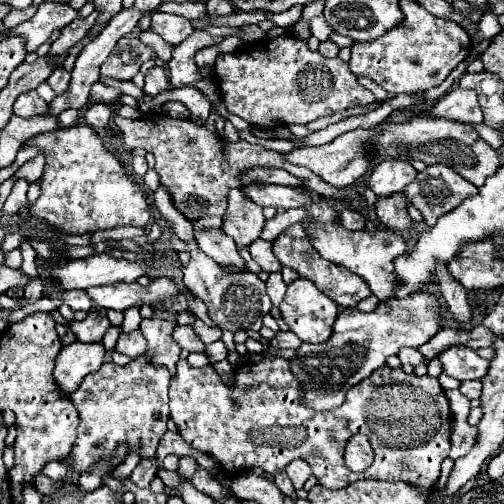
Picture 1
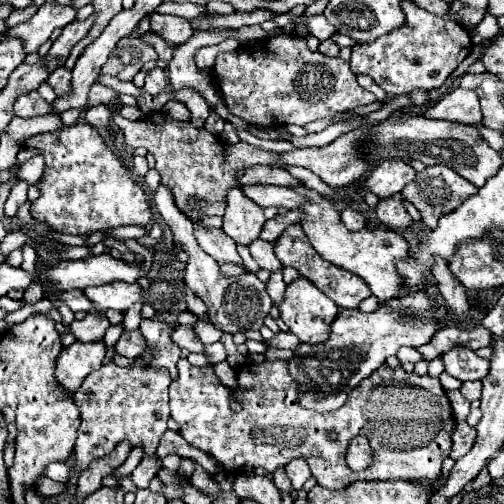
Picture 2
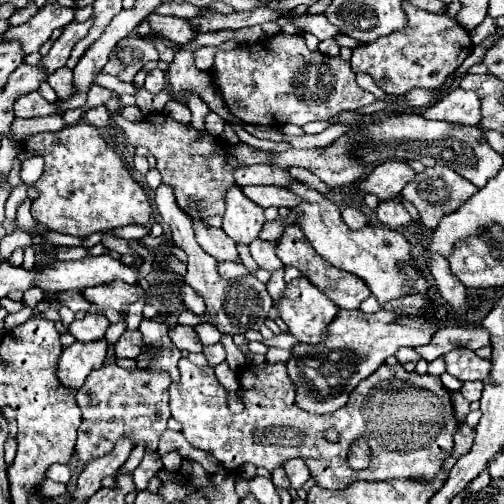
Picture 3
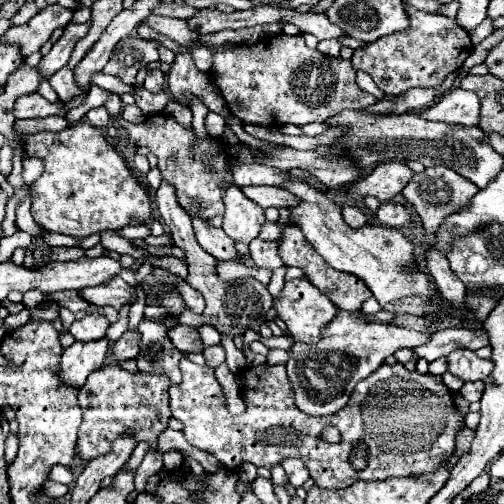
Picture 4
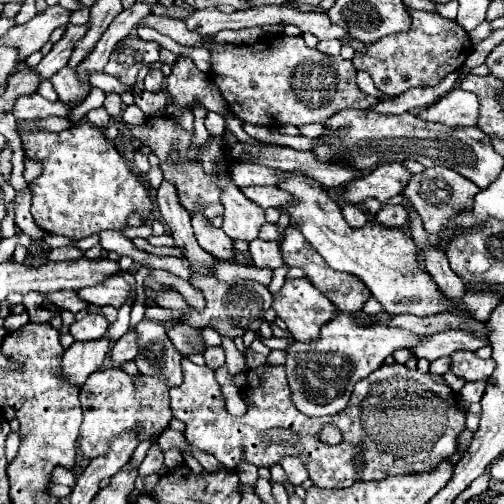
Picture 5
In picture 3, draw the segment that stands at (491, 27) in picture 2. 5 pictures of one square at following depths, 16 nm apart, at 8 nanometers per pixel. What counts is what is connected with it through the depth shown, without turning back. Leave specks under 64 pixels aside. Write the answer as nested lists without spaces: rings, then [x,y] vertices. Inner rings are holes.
[[[486,15],[484,20],[470,32],[470,38],[473,45],[480,44],[487,37],[495,34],[498,31],[498,27],[495,24],[495,19]]]

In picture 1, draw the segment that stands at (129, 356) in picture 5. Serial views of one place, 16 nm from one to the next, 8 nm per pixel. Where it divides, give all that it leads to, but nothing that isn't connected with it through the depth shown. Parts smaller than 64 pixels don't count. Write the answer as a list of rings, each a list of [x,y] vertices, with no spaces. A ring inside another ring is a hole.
[[[140,330],[120,334],[118,344],[116,344],[116,350],[120,350],[122,354],[126,354],[130,358],[136,358],[138,354],[144,354],[144,348],[146,348],[146,340],[144,340],[144,334]]]

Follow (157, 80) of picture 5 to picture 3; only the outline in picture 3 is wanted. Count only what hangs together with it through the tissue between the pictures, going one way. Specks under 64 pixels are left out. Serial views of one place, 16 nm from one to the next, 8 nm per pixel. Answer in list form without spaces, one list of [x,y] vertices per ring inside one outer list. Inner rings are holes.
[[[154,68],[146,74],[146,84],[144,88],[150,92],[150,94],[158,94],[166,88],[166,72],[160,70],[160,68]]]

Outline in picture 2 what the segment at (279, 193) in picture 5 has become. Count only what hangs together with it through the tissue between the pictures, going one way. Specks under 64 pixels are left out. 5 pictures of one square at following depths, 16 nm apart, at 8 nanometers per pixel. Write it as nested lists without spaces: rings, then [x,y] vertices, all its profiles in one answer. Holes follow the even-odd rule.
[[[242,186],[242,190],[250,200],[260,204],[262,208],[276,206],[276,208],[290,210],[290,208],[300,208],[302,204],[306,204],[306,198],[288,186],[260,186],[260,188]]]

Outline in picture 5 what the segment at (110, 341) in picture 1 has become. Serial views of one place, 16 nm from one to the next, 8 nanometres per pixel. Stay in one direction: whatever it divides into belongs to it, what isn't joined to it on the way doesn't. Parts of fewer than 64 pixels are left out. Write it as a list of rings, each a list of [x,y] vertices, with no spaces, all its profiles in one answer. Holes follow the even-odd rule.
[[[131,297],[131,299],[118,310],[117,320],[110,324],[106,336],[110,341],[116,342],[120,339],[127,331],[129,331],[129,323],[130,323],[130,311],[132,305],[135,303],[135,297]]]

